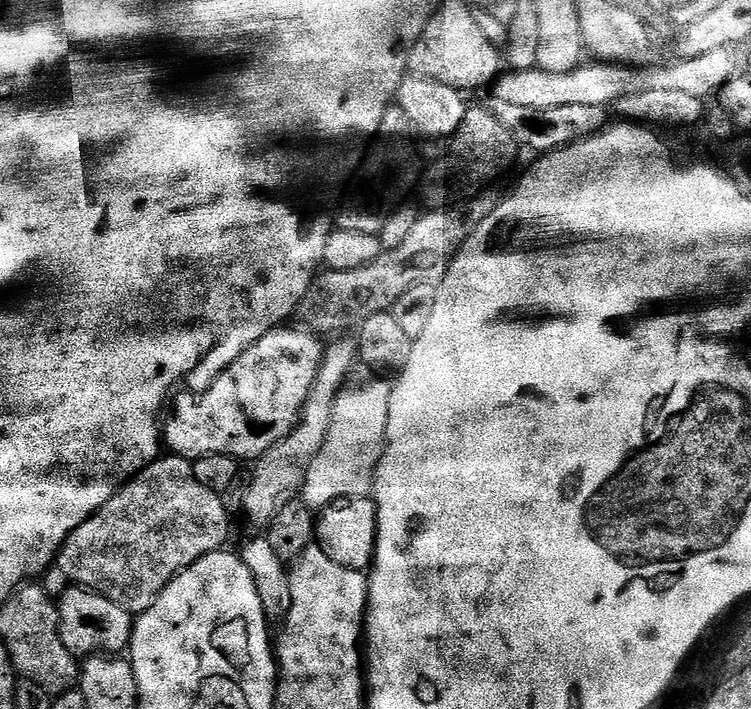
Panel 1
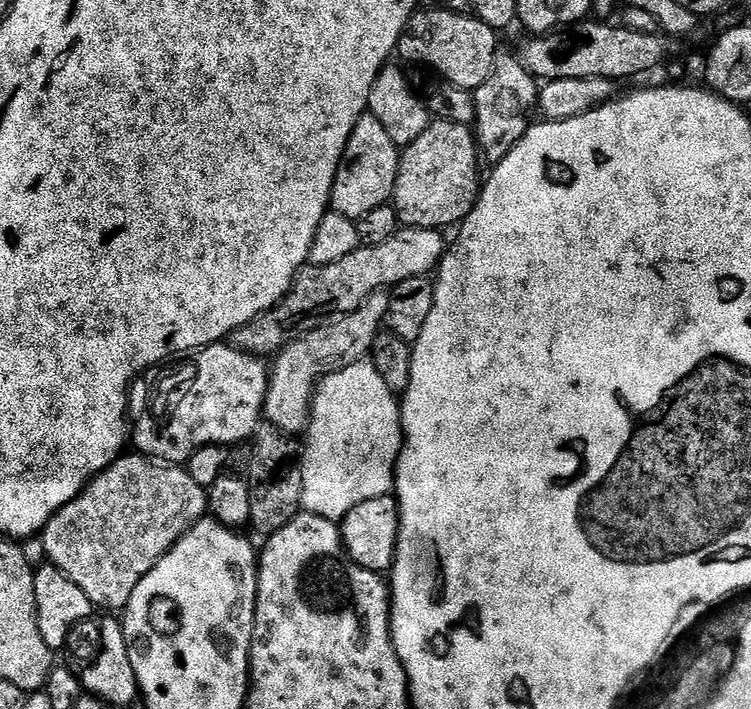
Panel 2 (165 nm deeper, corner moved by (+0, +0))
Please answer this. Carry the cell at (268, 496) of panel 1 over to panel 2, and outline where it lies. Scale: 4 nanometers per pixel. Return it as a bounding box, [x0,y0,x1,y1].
[263,292,388,438]

